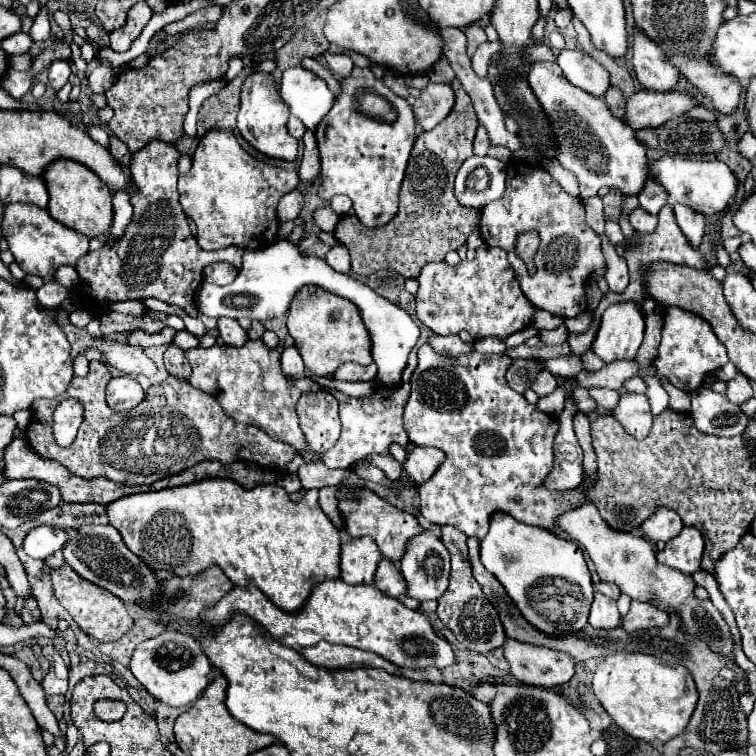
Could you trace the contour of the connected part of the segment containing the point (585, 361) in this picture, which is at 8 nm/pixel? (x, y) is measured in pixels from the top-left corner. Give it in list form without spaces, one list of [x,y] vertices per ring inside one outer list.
[[[586,351],[582,355],[582,365],[584,365],[586,371],[598,371],[598,369],[604,367],[604,361],[600,357],[596,357],[592,351]]]

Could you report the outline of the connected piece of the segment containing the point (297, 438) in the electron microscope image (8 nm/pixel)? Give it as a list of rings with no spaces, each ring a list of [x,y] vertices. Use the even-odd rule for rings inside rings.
[[[250,339],[244,347],[228,347],[228,345],[212,345],[208,349],[204,347],[194,347],[194,349],[188,349],[184,351],[186,359],[190,361],[192,365],[192,375],[188,379],[190,385],[202,389],[202,391],[208,391],[212,395],[216,395],[216,399],[220,401],[220,405],[224,407],[224,411],[238,423],[244,423],[244,425],[254,425],[258,429],[262,429],[264,433],[268,433],[272,439],[278,439],[278,441],[284,441],[284,443],[290,443],[292,447],[296,447],[296,451],[302,453],[304,459],[308,461],[314,461],[316,455],[310,453],[310,451],[304,451],[304,439],[302,439],[302,431],[298,427],[298,417],[296,417],[296,401],[300,397],[302,391],[316,391],[320,389],[318,383],[314,383],[312,379],[304,377],[304,379],[288,379],[282,369],[280,369],[280,363],[278,363],[278,349],[282,347],[276,347],[276,349],[268,349],[262,339]]]

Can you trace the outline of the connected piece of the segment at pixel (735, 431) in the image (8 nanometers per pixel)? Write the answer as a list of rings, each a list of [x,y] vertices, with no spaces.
[[[696,389],[690,393],[690,397],[690,413],[696,429],[702,433],[716,437],[734,437],[740,435],[750,423],[750,417],[720,393],[714,393],[710,389]]]

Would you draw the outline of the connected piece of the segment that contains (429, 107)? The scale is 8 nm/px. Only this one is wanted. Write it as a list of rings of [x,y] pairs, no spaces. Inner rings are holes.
[[[430,81],[422,89],[412,109],[416,121],[428,131],[434,129],[450,113],[452,105],[454,105],[454,91],[450,89],[450,85]]]

